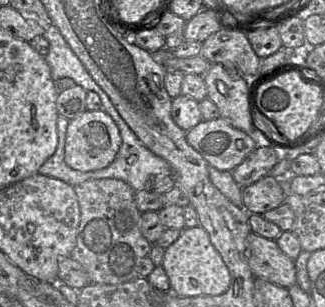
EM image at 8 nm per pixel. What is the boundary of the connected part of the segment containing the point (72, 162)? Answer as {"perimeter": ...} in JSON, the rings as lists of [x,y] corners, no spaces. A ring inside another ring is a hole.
{"perimeter":[[[86,110],[69,121],[66,132],[64,161],[72,169],[91,172],[106,168],[115,159],[122,144],[119,128],[103,110]]]}

